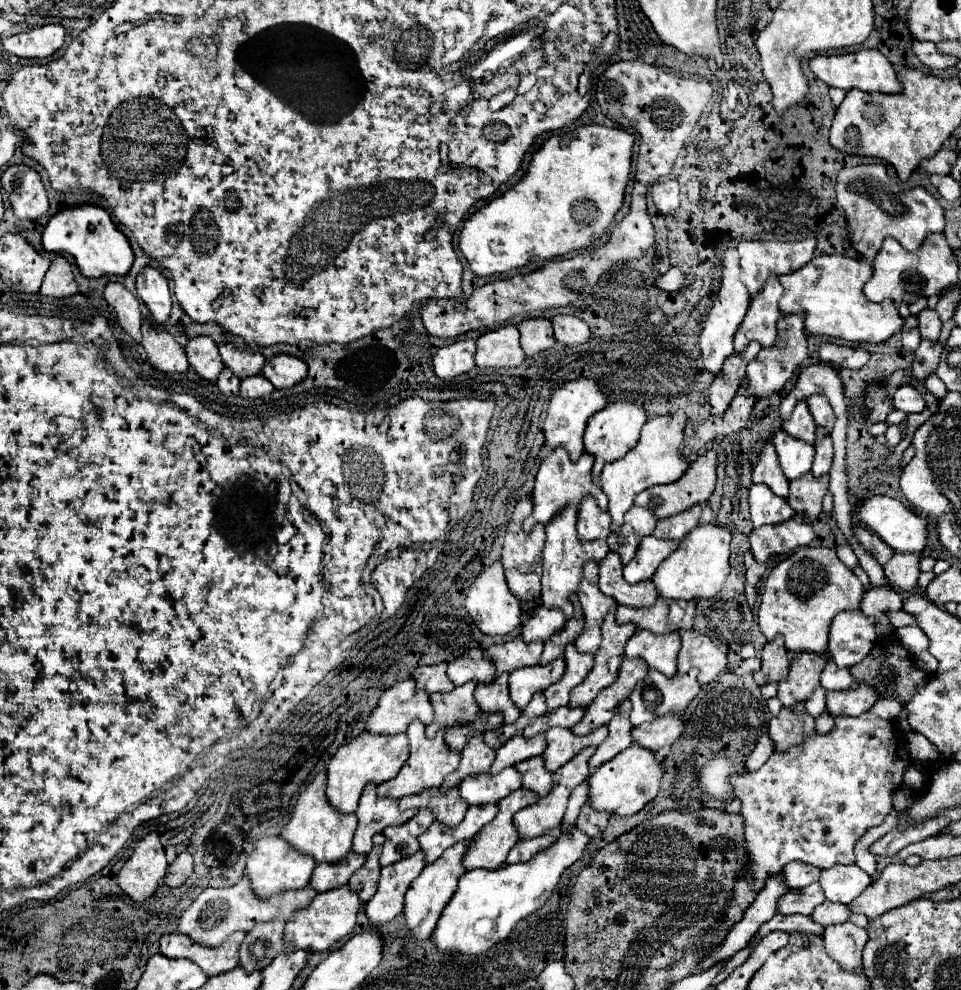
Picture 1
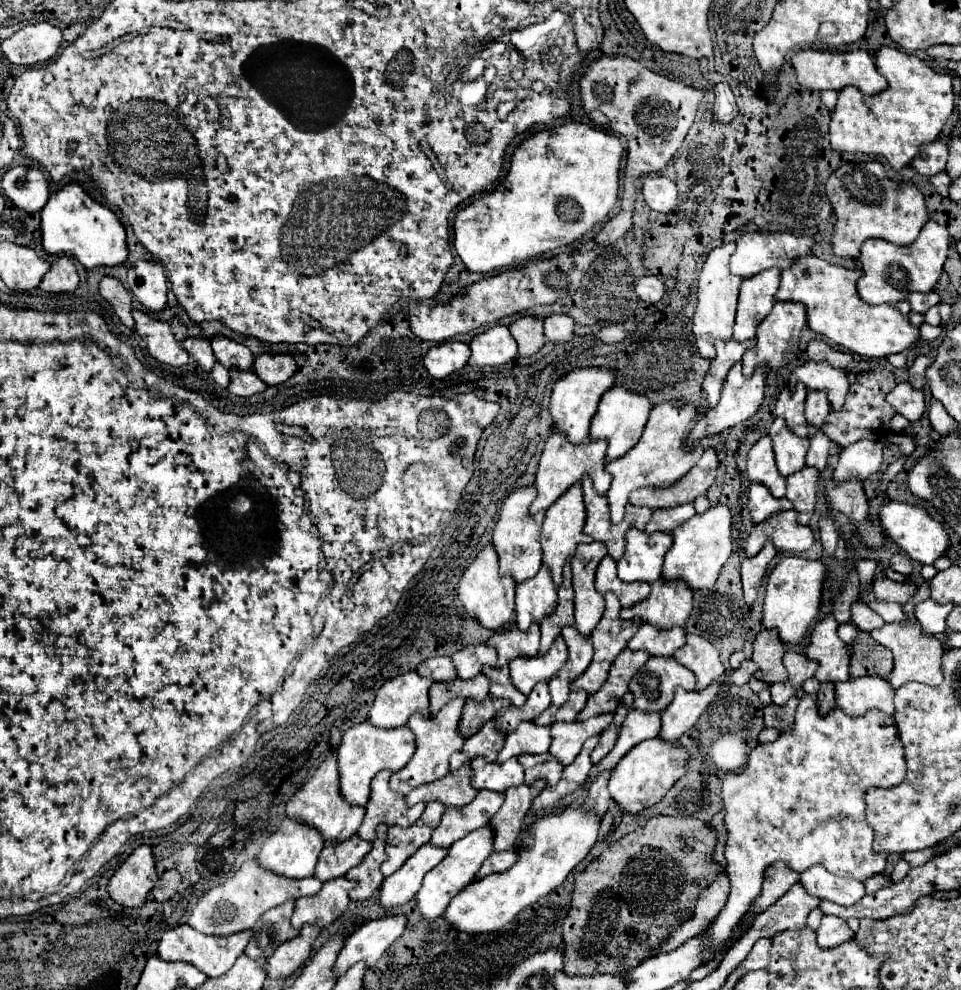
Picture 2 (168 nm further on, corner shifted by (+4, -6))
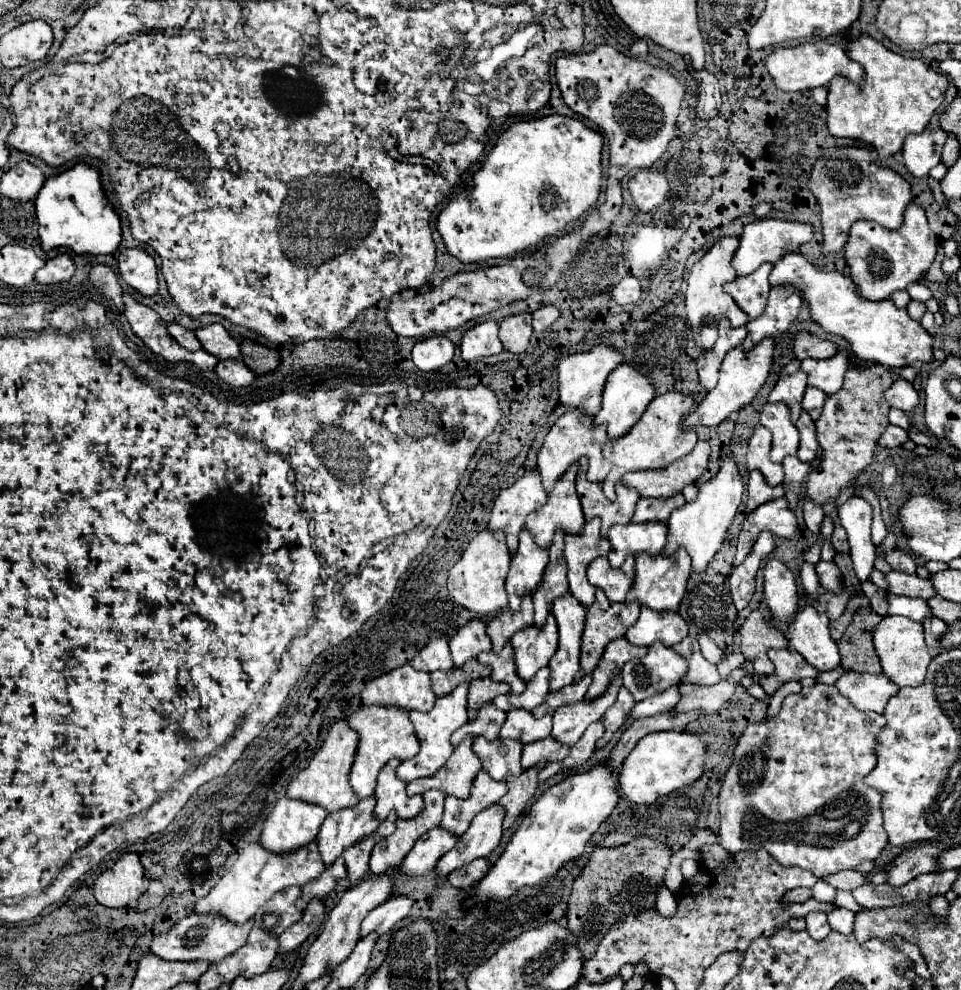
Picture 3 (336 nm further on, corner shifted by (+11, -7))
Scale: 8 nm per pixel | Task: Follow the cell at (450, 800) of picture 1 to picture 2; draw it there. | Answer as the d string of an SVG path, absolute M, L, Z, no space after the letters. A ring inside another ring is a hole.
M466 762L462 768L446 774L444 778L414 788L406 796L406 802L412 806L418 802L438 800L446 808L450 808L450 806L460 808L460 806L466 806L468 802L472 802L476 798L476 794L478 794L478 790L472 790L472 768L470 768L470 762Z

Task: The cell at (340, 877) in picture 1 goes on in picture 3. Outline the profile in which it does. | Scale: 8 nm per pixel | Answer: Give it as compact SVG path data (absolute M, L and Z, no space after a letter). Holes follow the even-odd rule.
M373 797L359 801L357 807L337 811L337 815L327 815L317 835L319 855L329 867L333 861L351 845L363 841L367 835L375 833L379 827L373 819Z

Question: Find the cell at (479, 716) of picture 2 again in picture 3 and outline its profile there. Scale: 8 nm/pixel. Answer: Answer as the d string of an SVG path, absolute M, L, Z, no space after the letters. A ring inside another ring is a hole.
M489 677L487 679L479 679L477 683L469 685L469 699L467 699L467 713L469 713L469 721L477 719L477 713L483 705L491 703L497 695L509 693L509 685L507 683L493 683Z

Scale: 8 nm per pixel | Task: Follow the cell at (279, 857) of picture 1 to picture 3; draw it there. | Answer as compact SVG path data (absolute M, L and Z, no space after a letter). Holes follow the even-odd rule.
M281 797L263 825L259 843L275 855L293 853L315 841L325 817L327 815L321 807L311 807L309 803Z

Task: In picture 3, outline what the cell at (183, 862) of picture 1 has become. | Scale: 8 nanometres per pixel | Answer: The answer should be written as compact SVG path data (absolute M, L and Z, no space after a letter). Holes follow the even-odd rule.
M153 879L153 881L149 883L147 891L141 895L141 899L139 899L139 903L137 903L137 911L147 911L147 909L151 909L151 907L161 905L163 897L165 897L165 887L163 887L163 883L157 881L157 879Z

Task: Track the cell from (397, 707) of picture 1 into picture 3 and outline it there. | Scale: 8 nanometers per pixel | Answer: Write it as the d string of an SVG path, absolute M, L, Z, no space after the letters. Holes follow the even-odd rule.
M411 665L397 667L379 679L373 679L361 691L363 705L399 707L405 711L429 711L435 705L429 673L415 671Z

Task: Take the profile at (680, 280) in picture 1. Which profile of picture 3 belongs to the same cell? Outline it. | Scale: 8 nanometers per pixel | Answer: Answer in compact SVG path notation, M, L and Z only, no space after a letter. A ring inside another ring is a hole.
M625 277L621 283L617 283L611 291L611 299L617 301L619 305L629 305L629 303L637 303L641 299L643 287L641 281L637 277Z

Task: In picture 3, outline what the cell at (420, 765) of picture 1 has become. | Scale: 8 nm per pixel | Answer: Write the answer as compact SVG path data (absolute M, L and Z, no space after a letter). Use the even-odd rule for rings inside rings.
M461 683L453 693L445 695L445 697L439 697L435 701L435 707L427 713L421 713L421 711L409 711L409 719L415 727L415 733L417 733L417 739L419 739L419 753L409 759L409 761L403 761L399 767L397 767L397 777L405 783L411 783L415 779L423 779L423 777L431 777L435 775L443 763L451 757L453 753L453 747L451 747L451 735L463 727L467 723L467 687L465 683Z

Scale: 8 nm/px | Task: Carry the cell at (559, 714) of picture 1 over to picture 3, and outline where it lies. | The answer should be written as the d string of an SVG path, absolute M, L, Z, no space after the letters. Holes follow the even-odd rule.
M585 675L579 683L571 683L569 687L563 687L561 691L557 693L549 693L547 695L547 705L551 711L555 711L557 707L563 707L563 705L573 705L573 703L579 703L583 701L587 689L589 689L589 683L591 683L591 675Z

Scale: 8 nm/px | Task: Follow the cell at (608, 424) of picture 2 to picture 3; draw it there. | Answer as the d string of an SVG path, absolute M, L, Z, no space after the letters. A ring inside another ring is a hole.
M623 363L609 375L605 389L603 389L601 411L593 417L593 423L595 425L605 423L609 439L621 439L621 435L627 435L631 431L631 427L637 425L637 421L641 419L643 411L647 409L647 405L651 403L653 397L655 397L653 385L635 367L629 367Z

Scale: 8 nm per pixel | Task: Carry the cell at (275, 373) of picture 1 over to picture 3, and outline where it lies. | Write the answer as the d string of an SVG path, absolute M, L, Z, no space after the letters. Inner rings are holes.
M243 341L241 343L241 357L245 365L255 373L255 375L265 375L269 371L275 371L281 363L281 357L277 351L267 349L263 345L257 345L253 341Z

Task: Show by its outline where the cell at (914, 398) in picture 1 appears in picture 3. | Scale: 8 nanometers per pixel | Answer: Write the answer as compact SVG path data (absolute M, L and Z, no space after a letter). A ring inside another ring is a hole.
M897 379L887 391L885 391L885 399L891 407L895 409L901 409L901 411L907 411L911 413L917 403L919 403L919 395L917 391L913 389L913 385L905 379Z

